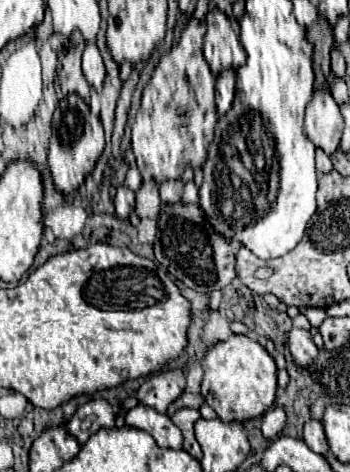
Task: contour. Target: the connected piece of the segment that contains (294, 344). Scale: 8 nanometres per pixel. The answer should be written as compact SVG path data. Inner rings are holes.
M294 327L290 331L290 337L288 337L288 347L290 347L290 353L292 353L292 359L298 367L310 367L316 357L318 357L318 349L312 341L312 335L304 329L298 329Z

